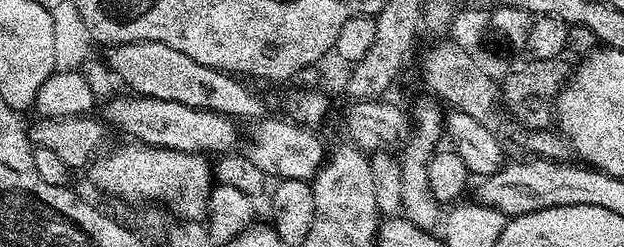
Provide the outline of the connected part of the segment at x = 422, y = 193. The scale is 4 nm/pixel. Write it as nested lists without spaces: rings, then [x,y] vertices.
[[[434,100],[431,101],[419,101],[415,105],[415,110],[410,110],[409,116],[413,128],[410,137],[402,146],[403,157],[398,158],[398,163],[401,167],[402,216],[417,227],[435,231],[438,230],[438,225],[439,228],[441,225],[441,213],[439,217],[441,202],[435,198],[429,187],[429,163],[445,137],[445,113],[444,110],[438,109],[440,106]]]

